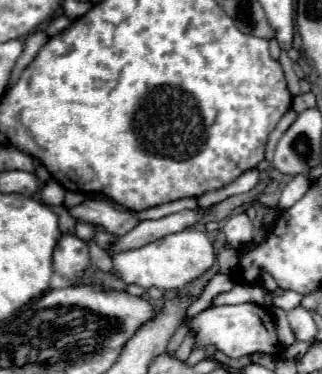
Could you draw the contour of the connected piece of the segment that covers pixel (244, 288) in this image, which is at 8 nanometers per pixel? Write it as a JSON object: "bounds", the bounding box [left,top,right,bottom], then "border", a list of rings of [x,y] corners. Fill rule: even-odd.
{"bounds":[212,283,264,305],"border":[[[238,283],[232,291],[220,293],[212,299],[212,305],[234,305],[234,303],[256,303],[264,305],[264,291],[258,283]]]}

